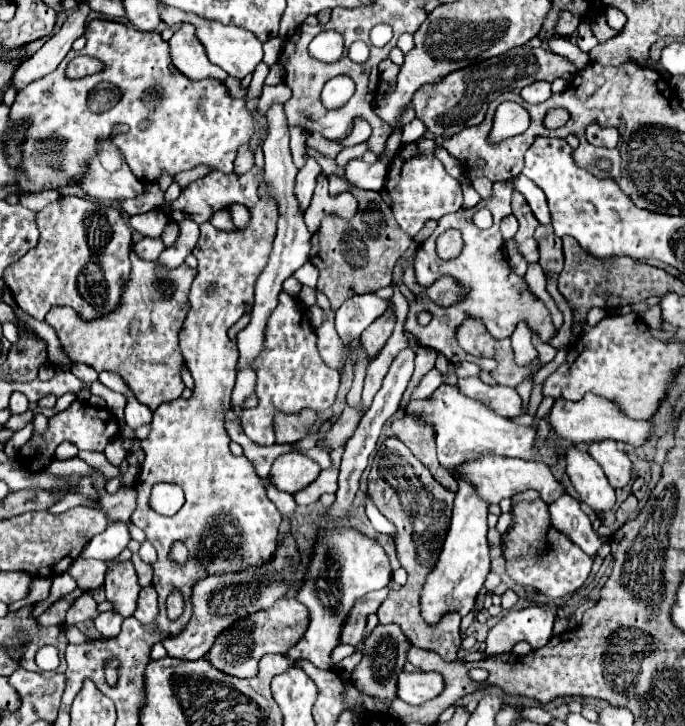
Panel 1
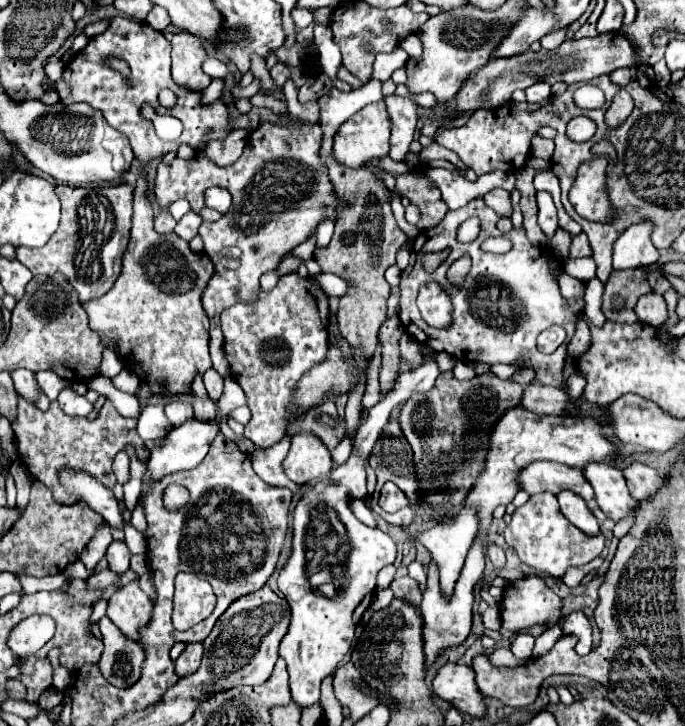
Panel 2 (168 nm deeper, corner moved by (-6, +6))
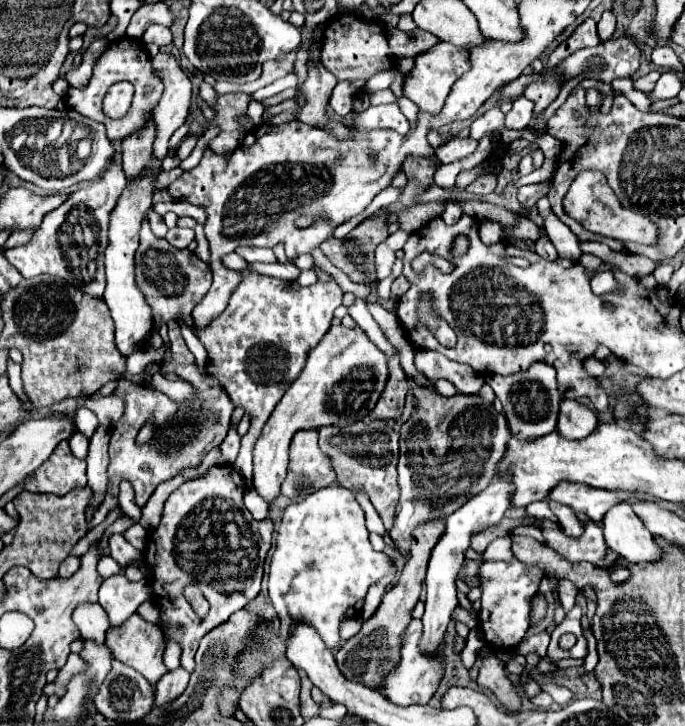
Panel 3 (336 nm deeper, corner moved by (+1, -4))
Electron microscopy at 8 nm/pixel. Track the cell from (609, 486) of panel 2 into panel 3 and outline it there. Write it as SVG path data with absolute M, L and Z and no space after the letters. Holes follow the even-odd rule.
M629 502L613 506L603 520L603 532L607 546L631 564L659 562L663 550L657 546L653 534L645 530L643 522L635 516Z

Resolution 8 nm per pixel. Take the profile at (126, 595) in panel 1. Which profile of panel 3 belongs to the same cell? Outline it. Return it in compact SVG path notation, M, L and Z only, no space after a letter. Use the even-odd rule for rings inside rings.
M133 614L133 618L117 630L109 630L107 642L113 656L143 674L149 684L157 684L167 672L163 664L165 638L157 626L145 622L141 616Z

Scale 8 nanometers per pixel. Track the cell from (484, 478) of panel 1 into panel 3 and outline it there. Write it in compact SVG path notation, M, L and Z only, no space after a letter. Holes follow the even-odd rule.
M563 482L549 494L549 500L557 500L561 504L567 504L575 512L587 514L593 522L601 522L609 508L613 508L619 502L629 502L635 496L629 492L609 492L585 484L567 484Z

